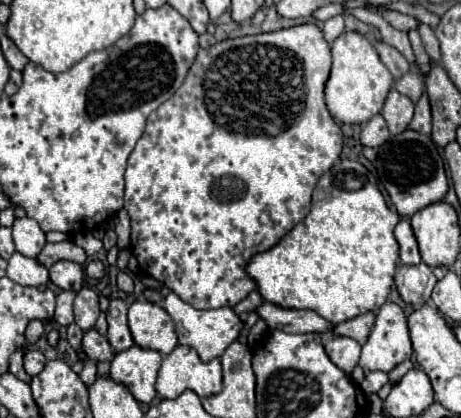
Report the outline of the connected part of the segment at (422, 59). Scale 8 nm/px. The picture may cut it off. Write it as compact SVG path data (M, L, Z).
M410 31L410 43L412 43L412 49L414 49L414 55L416 55L416 65L420 67L420 71L426 75L430 71L430 59L422 47L422 41L420 41L420 35L418 31Z

